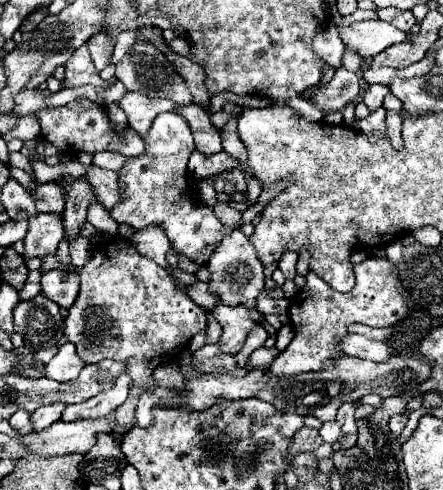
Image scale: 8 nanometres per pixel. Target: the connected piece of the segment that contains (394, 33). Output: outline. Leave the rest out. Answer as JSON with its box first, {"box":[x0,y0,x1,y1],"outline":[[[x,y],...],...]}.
{"box":[339,20,409,58],"outline":[[[381,20],[353,22],[351,26],[339,28],[339,38],[345,50],[359,52],[359,56],[363,58],[373,58],[375,54],[383,52],[387,46],[405,42],[407,36],[409,36],[407,32],[401,32],[393,24]]]}

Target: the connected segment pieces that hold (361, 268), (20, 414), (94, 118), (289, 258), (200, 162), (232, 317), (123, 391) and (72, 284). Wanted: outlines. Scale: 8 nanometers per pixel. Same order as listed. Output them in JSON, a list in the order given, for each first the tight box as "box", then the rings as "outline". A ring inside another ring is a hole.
[{"box":[267,256,407,376],"outline":[[[369,256],[355,264],[355,286],[349,292],[333,290],[315,272],[307,274],[307,284],[289,300],[289,318],[295,332],[293,342],[273,360],[267,368],[269,376],[293,376],[301,372],[321,370],[327,358],[337,358],[343,352],[337,348],[337,340],[347,334],[347,326],[353,322],[369,326],[393,326],[407,316],[407,306],[401,298],[403,286],[399,282],[395,266],[387,258]]]},{"box":[9,410,33,434],"outline":[[[17,410],[11,418],[9,418],[9,424],[13,426],[13,430],[21,432],[21,434],[29,434],[33,430],[33,424],[31,424],[31,414],[27,410]]]},{"box":[11,90,145,156],"outline":[[[23,90],[15,98],[15,108],[11,110],[11,114],[17,114],[17,116],[35,114],[41,124],[41,136],[45,140],[49,140],[59,152],[95,154],[95,152],[109,151],[119,152],[123,156],[139,156],[145,152],[145,144],[143,144],[141,136],[135,136],[135,132],[131,132],[129,128],[117,130],[99,104],[95,104],[87,98],[81,98],[81,100],[75,100],[73,104],[47,108],[43,100],[45,100],[45,96],[41,96],[39,90]],[[75,104],[87,104],[87,108],[75,108]]]},{"box":[279,252,297,280],"outline":[[[287,252],[279,260],[279,270],[285,274],[287,280],[293,280],[295,278],[295,264],[297,264],[297,254],[295,252]]]},{"box":[188,149,241,179],"outline":[[[195,149],[188,162],[188,171],[199,179],[236,168],[241,170],[241,164],[224,150],[213,155],[205,155]]]},{"box":[211,306,255,354],"outline":[[[215,306],[211,310],[213,318],[223,326],[223,334],[219,340],[219,352],[223,354],[237,354],[245,342],[247,332],[255,326],[255,322],[249,316],[247,306]]]},{"box":[63,374,131,422],"outline":[[[121,374],[115,382],[113,388],[109,388],[107,392],[101,392],[81,404],[69,404],[63,412],[63,420],[65,422],[75,422],[75,420],[85,420],[85,418],[103,418],[109,412],[113,412],[117,406],[121,406],[127,400],[129,394],[129,386],[131,386],[131,378],[129,374]]]},{"box":[41,270,79,308],"outline":[[[49,270],[41,278],[41,292],[61,308],[69,308],[79,294],[79,276],[67,270]]]}]

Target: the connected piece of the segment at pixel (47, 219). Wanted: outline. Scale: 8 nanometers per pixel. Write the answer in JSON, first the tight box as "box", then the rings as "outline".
{"box":[25,212,63,256],"outline":[[[41,212],[35,220],[29,220],[29,232],[25,236],[25,254],[31,256],[47,256],[47,252],[57,252],[59,242],[63,240],[63,216],[51,216],[49,212]]]}

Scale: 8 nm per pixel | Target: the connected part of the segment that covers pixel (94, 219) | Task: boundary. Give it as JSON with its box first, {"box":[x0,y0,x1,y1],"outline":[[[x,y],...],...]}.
{"box":[87,201,118,236],"outline":[[[98,201],[89,207],[87,221],[98,231],[103,232],[106,235],[114,236],[118,233],[118,223],[113,220],[110,213],[107,212],[103,205]]]}

